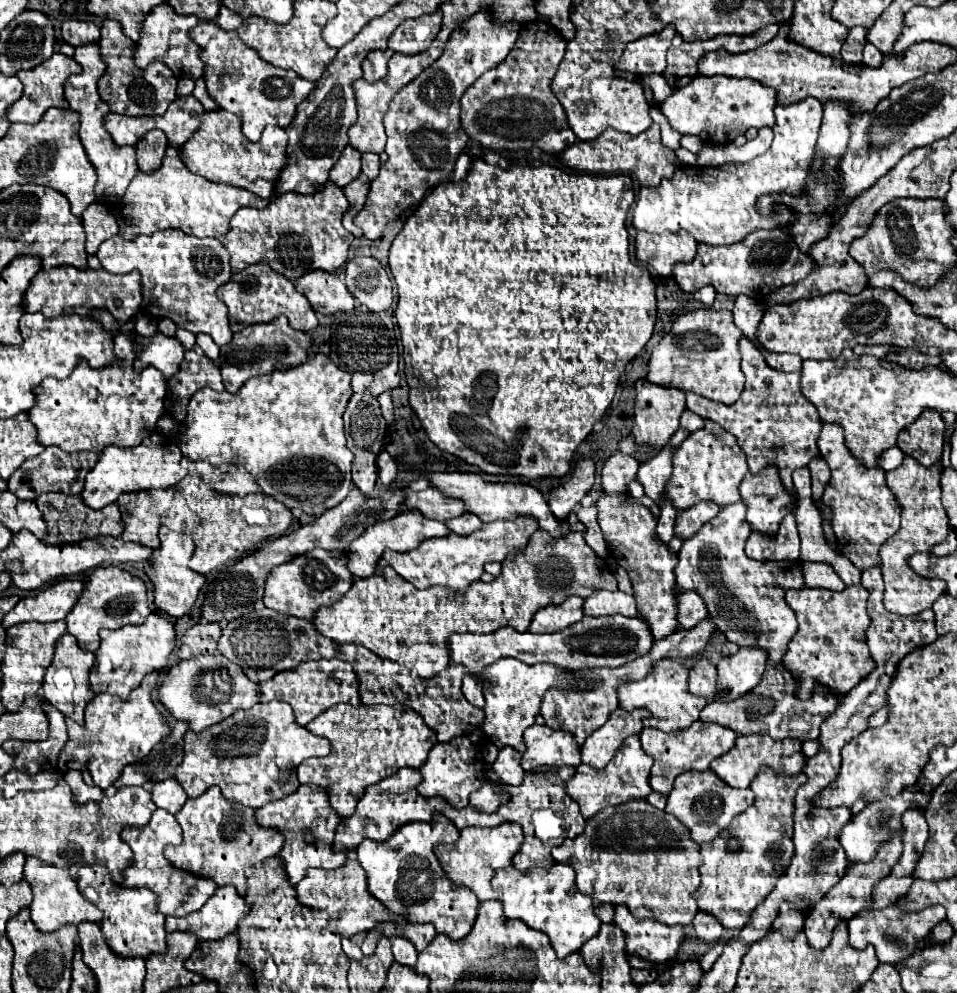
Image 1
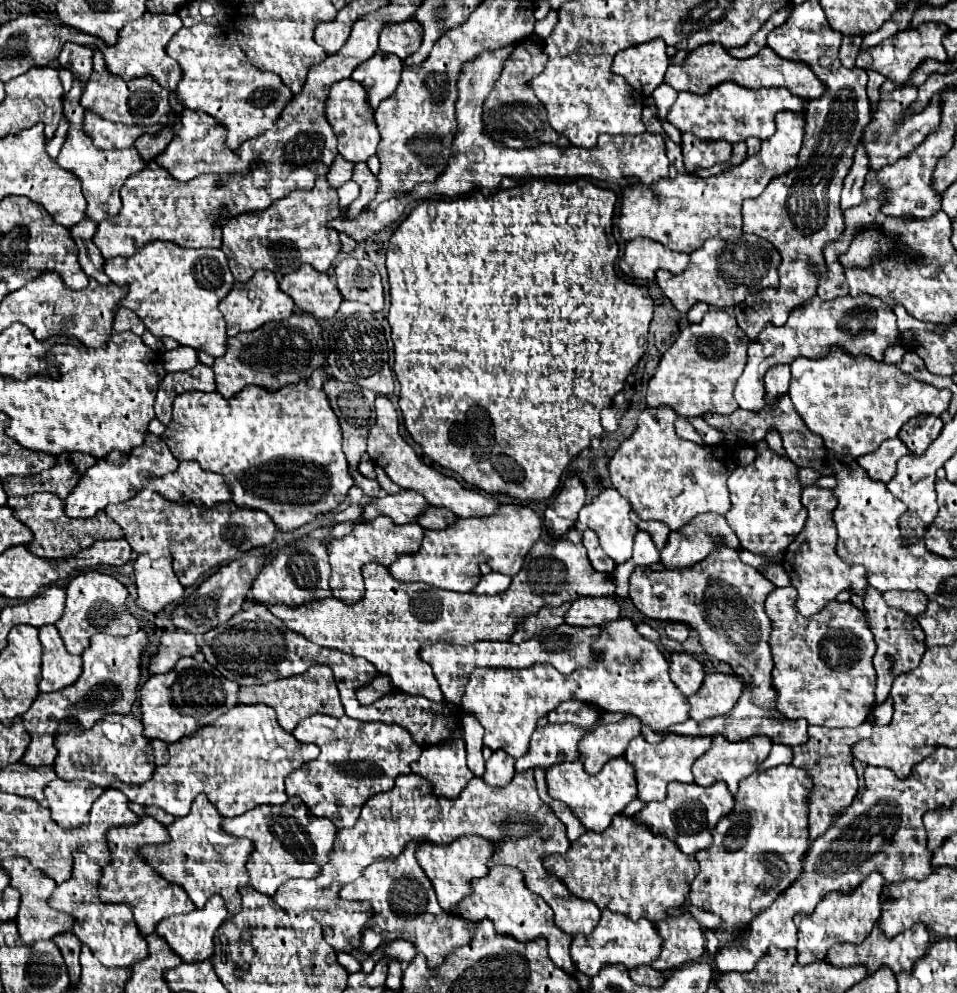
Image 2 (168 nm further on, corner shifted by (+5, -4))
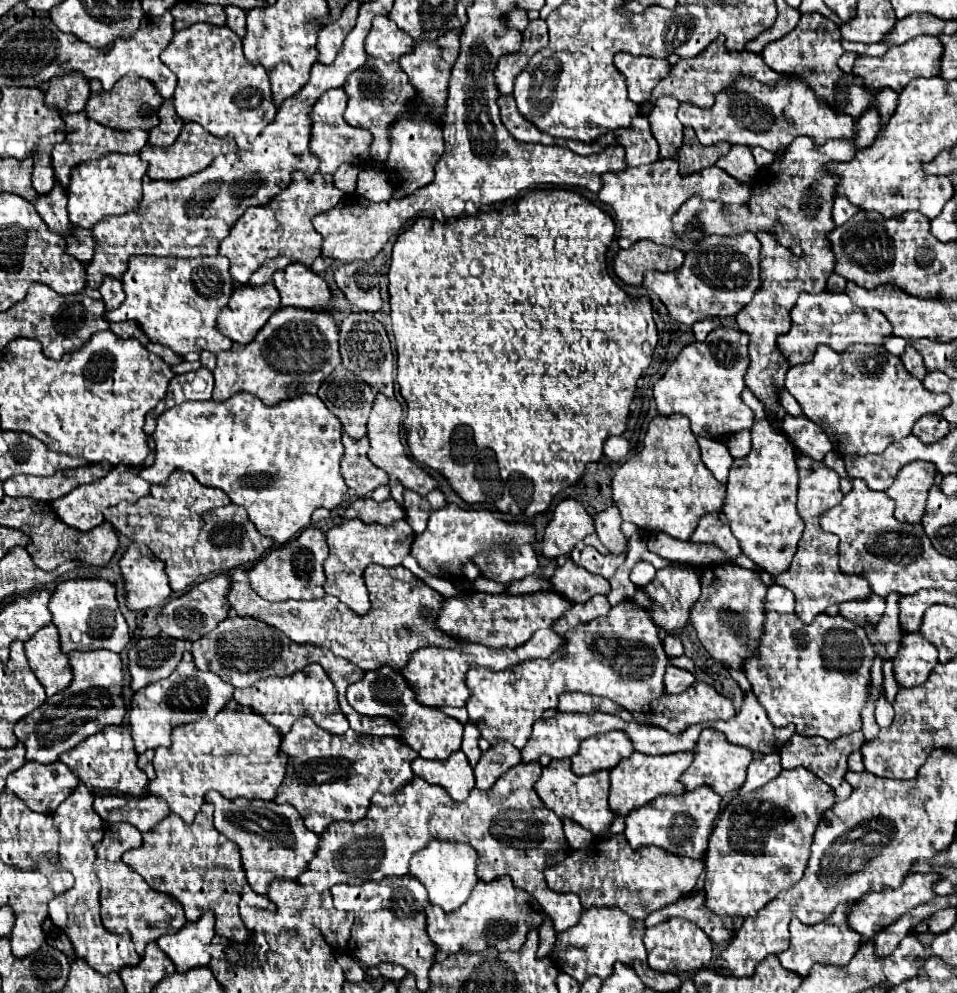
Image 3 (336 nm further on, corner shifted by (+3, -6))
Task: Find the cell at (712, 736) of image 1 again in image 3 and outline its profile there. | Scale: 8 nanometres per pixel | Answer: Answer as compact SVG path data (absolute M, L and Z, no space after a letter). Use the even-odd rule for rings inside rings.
M633 752L629 758L619 762L609 772L611 778L611 792L609 792L609 806L615 816L627 816L633 808L645 806L657 796L663 794L681 794L685 792L683 784L679 784L679 776L687 770L687 766L693 762L693 752L683 754L663 754L663 756L647 756Z

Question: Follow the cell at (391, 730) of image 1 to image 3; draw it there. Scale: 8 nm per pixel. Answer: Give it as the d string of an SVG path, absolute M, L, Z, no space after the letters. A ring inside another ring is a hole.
M311 718L297 720L295 726L289 730L289 734L283 736L279 748L283 754L289 754L289 762L287 762L287 774L283 786L279 786L273 802L295 806L307 830L315 834L323 834L323 830L335 820L347 820L347 822L361 820L367 814L369 800L375 792L393 794L415 778L411 772L411 762L417 758L417 754L409 746L401 744L397 738L375 738L375 736L355 734L353 730L347 730L341 736L331 736L329 732L315 726Z

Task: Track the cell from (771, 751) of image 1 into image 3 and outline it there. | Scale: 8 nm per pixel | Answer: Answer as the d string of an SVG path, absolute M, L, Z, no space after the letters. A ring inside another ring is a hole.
M703 728L699 742L693 750L695 758L693 764L681 774L681 784L685 790L695 790L697 786L711 786L719 796L729 796L735 790L739 790L746 780L746 772L749 764L753 760L751 750L743 746L737 746L725 738L725 734L719 734L715 728Z

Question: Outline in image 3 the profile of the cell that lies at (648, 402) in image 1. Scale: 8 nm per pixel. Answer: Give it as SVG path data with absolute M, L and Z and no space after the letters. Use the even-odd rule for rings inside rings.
M673 414L667 418L657 416L651 420L647 434L645 434L643 448L617 470L611 488L613 488L613 500L623 520L633 522L643 534L665 532L677 540L689 540L697 528L699 518L707 512L721 510L723 500L725 500L725 486L719 484L715 476L701 462L697 438L691 432L687 418L683 418L681 414Z

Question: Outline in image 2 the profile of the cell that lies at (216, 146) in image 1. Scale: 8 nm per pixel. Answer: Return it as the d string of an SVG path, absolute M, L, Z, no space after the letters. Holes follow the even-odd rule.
M183 110L181 112L181 128L175 138L169 142L165 152L155 158L155 162L171 172L177 180L191 180L201 174L245 174L251 164L243 162L227 144L225 144L225 124L213 120L213 116L205 112Z

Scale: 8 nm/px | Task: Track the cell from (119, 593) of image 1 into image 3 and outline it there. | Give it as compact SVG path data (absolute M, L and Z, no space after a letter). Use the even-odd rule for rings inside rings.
M75 578L61 582L57 590L51 594L49 612L53 616L53 624L59 628L61 652L65 654L73 650L101 650L101 648L121 652L123 648L127 648L131 640L127 622L115 600L115 588L105 580Z

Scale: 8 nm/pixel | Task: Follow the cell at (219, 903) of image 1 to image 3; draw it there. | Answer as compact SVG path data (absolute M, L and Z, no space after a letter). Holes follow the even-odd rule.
M207 912L203 914L203 918L199 918L199 922L185 924L177 934L165 934L163 938L157 940L157 944L175 964L177 972L187 972L191 968L207 966L211 958L207 946L215 936L213 926L215 926L215 916Z

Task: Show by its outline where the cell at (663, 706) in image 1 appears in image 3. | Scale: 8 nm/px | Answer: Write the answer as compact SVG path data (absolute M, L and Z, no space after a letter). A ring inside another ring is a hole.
M619 602L619 606L613 606L603 618L569 630L563 640L565 644L555 650L551 658L519 662L519 666L499 672L473 668L467 674L467 686L471 688L471 698L467 702L469 720L491 746L505 740L521 750L527 738L531 738L531 726L545 710L557 706L557 698L563 692L609 698L633 716L645 714L649 702L665 694L663 674L669 660L663 652L657 626L649 612L637 602Z

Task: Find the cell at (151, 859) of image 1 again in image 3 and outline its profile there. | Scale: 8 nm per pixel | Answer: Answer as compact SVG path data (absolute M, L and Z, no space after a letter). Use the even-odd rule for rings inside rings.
M127 822L109 824L105 828L105 838L97 848L97 860L95 860L95 872L101 880L101 920L103 926L113 934L123 934L125 930L131 934L137 954L143 954L145 946L153 940L157 940L163 934L175 934L185 926L183 908L169 898L167 894L155 892L147 886L147 882L133 872L127 864L123 864L121 854L129 848L135 848L135 844L141 844L141 832L135 830L135 826Z

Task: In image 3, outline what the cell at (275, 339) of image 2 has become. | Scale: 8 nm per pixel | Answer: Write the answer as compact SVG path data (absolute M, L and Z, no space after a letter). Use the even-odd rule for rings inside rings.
M279 308L251 344L233 344L231 350L217 354L211 400L223 402L227 400L227 394L249 392L265 406L273 406L291 396L317 394L323 380L339 364L339 326L329 310Z

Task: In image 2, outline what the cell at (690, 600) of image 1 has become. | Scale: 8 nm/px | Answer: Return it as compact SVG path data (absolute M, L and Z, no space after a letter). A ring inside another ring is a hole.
M669 622L667 628L665 628L665 632L667 632L667 636L671 640L683 642L689 636L689 626L687 624L681 624L681 622Z

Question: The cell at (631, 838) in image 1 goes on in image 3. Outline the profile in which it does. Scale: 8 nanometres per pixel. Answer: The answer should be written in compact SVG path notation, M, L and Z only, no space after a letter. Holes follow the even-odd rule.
M623 834L609 840L595 840L585 850L575 850L563 862L545 870L547 886L555 892L573 892L579 896L583 908L611 908L617 906L635 920L645 920L651 912L689 896L699 882L705 866L701 860L667 854L663 848L633 850Z

